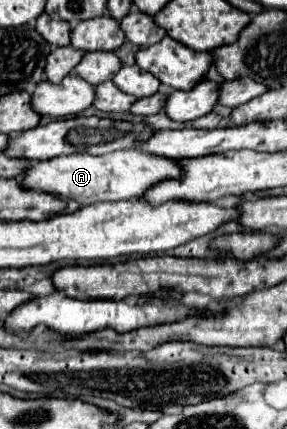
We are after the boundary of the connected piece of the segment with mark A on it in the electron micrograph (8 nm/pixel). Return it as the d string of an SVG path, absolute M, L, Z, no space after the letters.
M138 148L124 150L124 152L110 152L102 156L92 154L72 154L72 156L58 156L46 162L34 162L22 180L24 188L58 194L64 200L76 200L82 206L90 202L102 200L126 200L126 198L140 198L152 186L164 180L182 178L182 166L178 160L162 158L156 154L142 152Z

